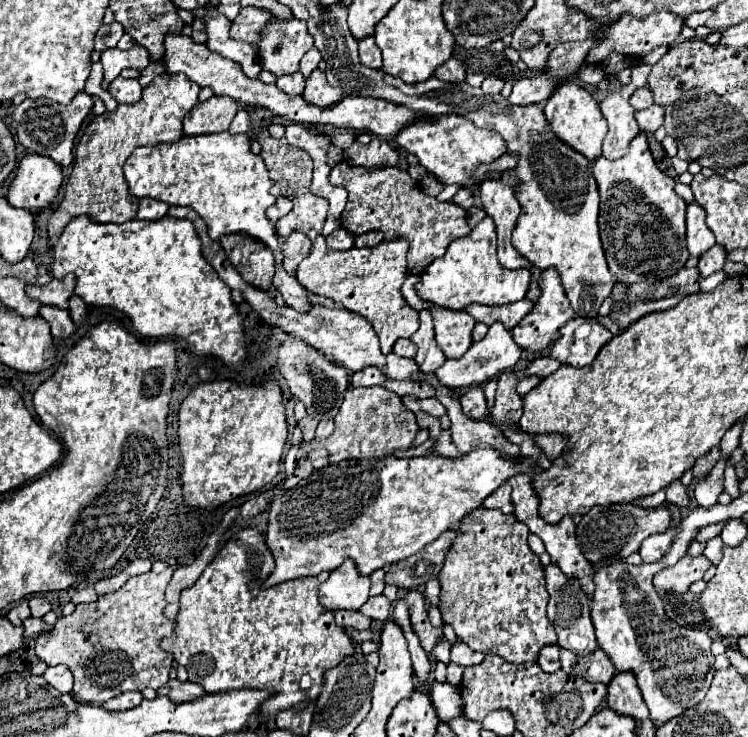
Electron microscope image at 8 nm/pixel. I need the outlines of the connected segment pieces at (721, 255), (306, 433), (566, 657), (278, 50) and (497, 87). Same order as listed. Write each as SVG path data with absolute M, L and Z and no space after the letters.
M713 245L705 255L701 255L697 269L703 277L707 277L715 271L721 271L723 265L725 265L725 249L719 245Z
M305 417L297 423L297 427L303 431L303 441L311 441L315 435L315 427L317 427L317 419L315 417Z
M601 647L587 657L573 655L571 651L561 651L561 669L569 675L581 675L589 681L599 681L605 685L615 675L615 667L613 663L609 663L609 655L605 655Z
M275 19L265 27L257 47L261 67L281 77L299 71L301 57L313 47L313 37L299 19Z
M485 77L483 85L481 85L483 93L487 95L493 95L493 93L499 93L503 89L503 79L495 79L495 77Z

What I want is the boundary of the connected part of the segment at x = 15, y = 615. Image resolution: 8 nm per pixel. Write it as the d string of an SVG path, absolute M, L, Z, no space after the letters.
M25 599L19 601L19 603L7 613L7 619L9 619L13 625L21 625L21 621L23 621L25 617L29 617L29 605L27 605Z

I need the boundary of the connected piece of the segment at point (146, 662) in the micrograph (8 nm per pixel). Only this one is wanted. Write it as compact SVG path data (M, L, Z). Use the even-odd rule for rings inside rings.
M167 567L163 573L143 573L131 577L119 591L101 595L93 603L77 605L69 617L61 617L55 627L47 633L41 633L35 641L35 655L47 665L63 663L73 671L73 695L81 703L103 705L105 701L125 693L125 691L143 691L145 687L159 689L169 681L169 671L173 655L159 647L159 639L173 635L173 623L163 615L165 587L171 581L173 567Z

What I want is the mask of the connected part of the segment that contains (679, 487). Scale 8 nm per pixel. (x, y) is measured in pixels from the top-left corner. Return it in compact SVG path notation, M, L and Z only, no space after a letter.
M673 481L673 483L665 489L665 493L667 493L667 501L669 501L669 503L675 503L675 505L679 505L679 507L687 507L687 505L689 505L687 489L685 489L685 485L683 485L681 481Z

